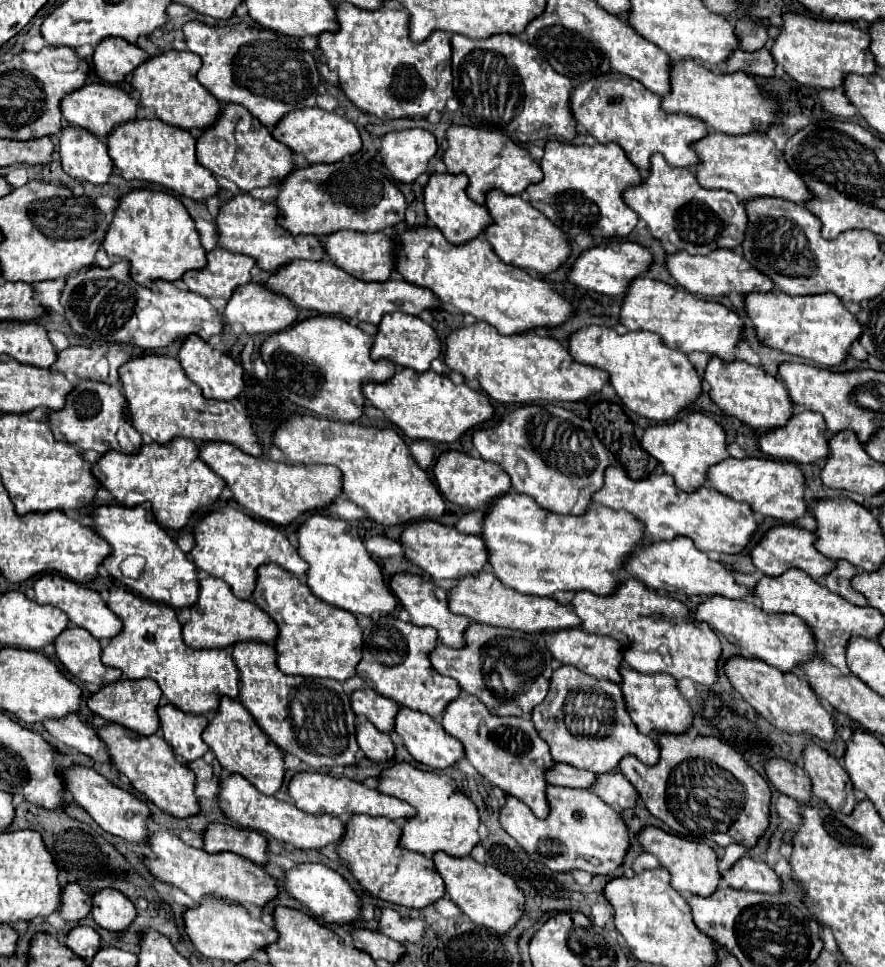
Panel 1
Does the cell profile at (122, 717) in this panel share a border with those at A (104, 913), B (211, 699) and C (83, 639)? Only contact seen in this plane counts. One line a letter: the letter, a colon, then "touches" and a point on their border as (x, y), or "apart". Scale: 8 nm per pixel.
A: apart
B: touches (148, 678)
C: touches (111, 682)

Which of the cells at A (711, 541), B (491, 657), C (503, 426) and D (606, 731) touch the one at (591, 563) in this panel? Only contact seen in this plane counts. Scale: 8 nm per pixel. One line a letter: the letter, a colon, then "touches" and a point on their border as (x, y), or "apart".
A: touches (628, 512)
B: apart
C: touches (547, 508)
D: apart

